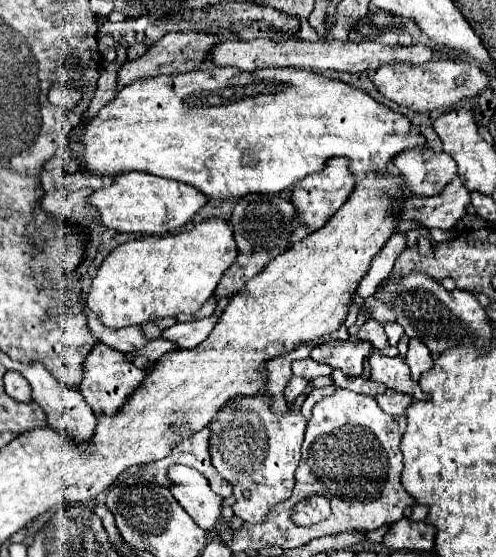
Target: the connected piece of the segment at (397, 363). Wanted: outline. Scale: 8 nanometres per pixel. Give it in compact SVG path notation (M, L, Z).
M373 348L369 356L369 366L371 366L371 378L375 382L383 382L387 388L411 394L417 400L429 400L429 394L425 394L419 386L419 382L411 380L409 366L405 364L403 356L385 356L377 348Z

